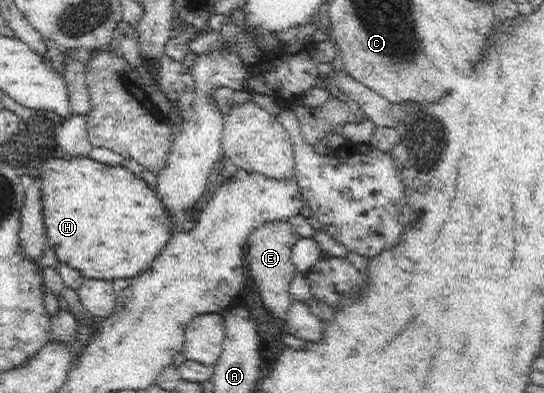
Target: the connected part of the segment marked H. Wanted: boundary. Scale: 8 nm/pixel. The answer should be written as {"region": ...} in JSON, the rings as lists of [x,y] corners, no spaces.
{"region":[[[89,157],[54,158],[38,168],[38,176],[46,198],[42,210],[46,242],[52,250],[56,250],[56,260],[60,265],[70,266],[86,280],[136,276],[148,269],[156,254],[166,246],[170,238],[170,222],[164,218],[160,202],[156,202],[155,191],[146,186],[144,179],[136,177],[125,167],[106,166]]]}

